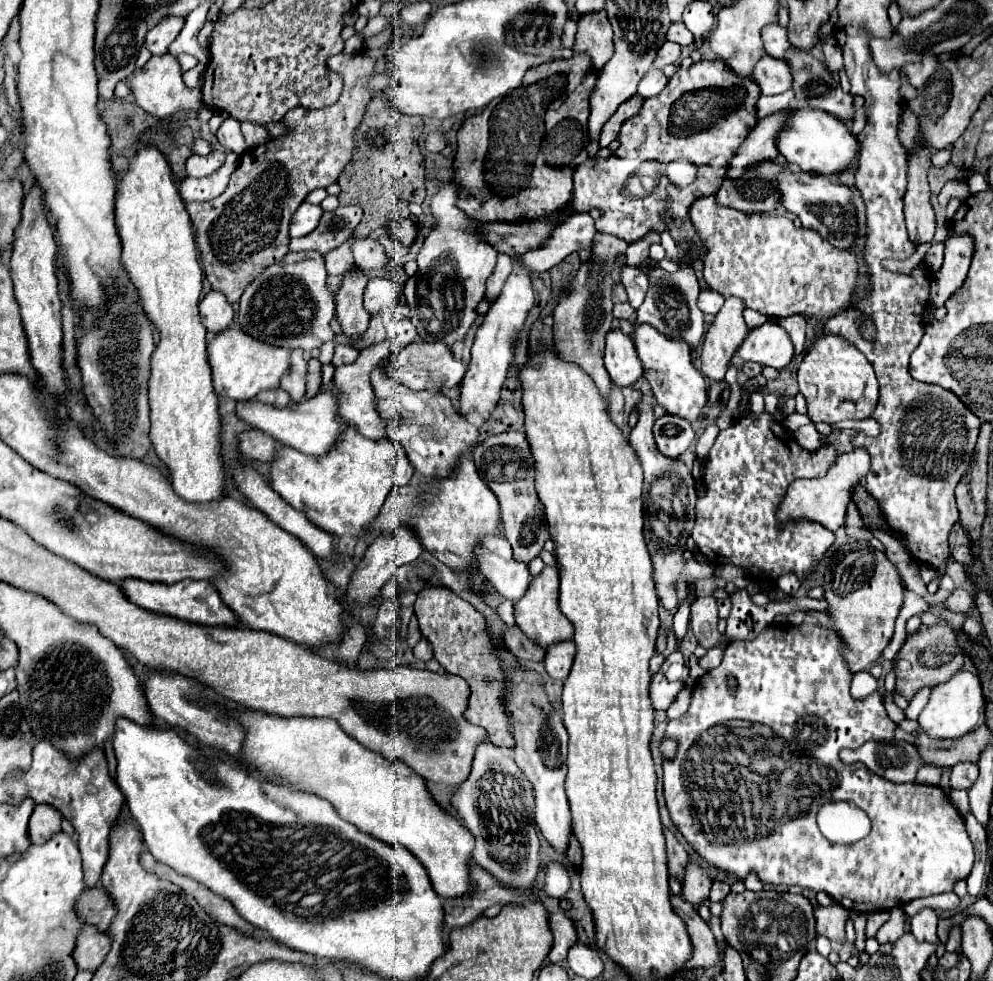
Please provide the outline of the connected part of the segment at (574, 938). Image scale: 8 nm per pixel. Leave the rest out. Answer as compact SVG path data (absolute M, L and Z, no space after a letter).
M556 913L556 915L550 915L550 927L552 927L552 933L554 933L554 945L552 945L548 959L552 963L564 963L570 947L580 941L576 923L570 921L566 915Z

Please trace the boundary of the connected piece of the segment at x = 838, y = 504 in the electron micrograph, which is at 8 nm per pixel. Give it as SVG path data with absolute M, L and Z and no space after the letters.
M858 447L850 453L838 455L834 467L828 471L826 477L822 477L822 479L796 479L790 485L786 497L780 505L780 521L784 523L788 519L808 517L808 519L822 523L830 531L838 531L846 521L846 509L848 509L848 503L852 501L852 491L860 483L860 479L864 479L868 475L868 471L870 471L870 455L866 449Z

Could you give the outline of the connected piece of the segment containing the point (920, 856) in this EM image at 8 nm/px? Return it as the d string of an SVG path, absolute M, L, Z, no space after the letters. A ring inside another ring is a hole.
M814 623L770 625L752 641L730 641L726 645L720 667L702 675L694 685L692 703L686 715L668 721L664 737L674 739L678 743L678 749L674 759L662 761L664 797L678 831L710 865L728 871L738 879L746 879L748 873L756 873L760 881L768 885L798 885L804 889L824 891L844 909L870 915L876 911L900 907L902 903L910 903L918 897L952 891L960 879L968 879L974 863L974 849L964 827L964 817L940 787L922 783L896 785L866 769L864 763L846 765L840 761L838 753L844 747L858 749L872 739L894 739L896 731L896 723L888 717L880 693L872 693L866 699L854 699L850 695L854 673L848 669L844 651L846 643L838 633ZM726 675L734 675L738 679L738 695L728 691ZM748 725L772 729L772 733L776 733L776 737L784 741L784 753L788 753L784 761L800 769L800 785L804 785L804 805L800 805L800 809L804 809L804 813L796 813L792 821L776 825L776 829L772 829L768 837L760 837L760 841L732 841L732 845L716 845L716 841L704 841L704 833L700 833L700 821L692 817L692 793L688 793L688 785L684 785L684 765L688 765L688 749L696 745L696 737L700 737L700 741L718 741L720 735L744 733ZM816 797L840 797L842 801L850 801L864 809L872 821L870 835L850 845L828 841L816 825Z

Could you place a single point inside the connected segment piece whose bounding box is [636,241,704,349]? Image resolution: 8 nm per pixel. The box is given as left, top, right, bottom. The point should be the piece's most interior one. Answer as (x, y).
(671, 305)

